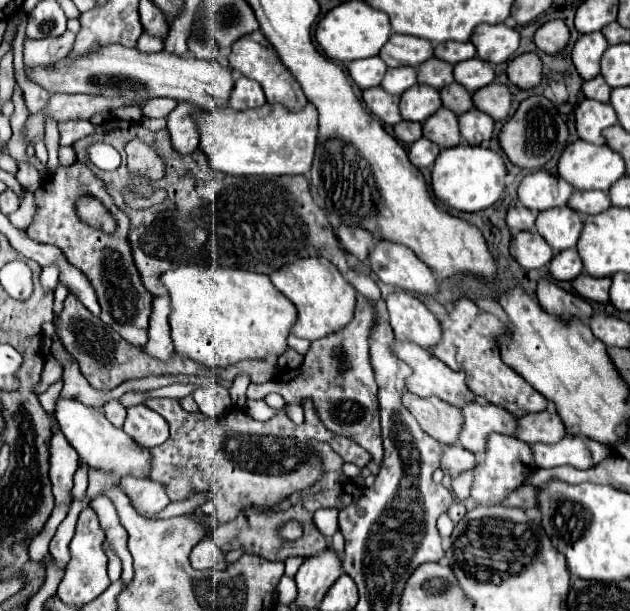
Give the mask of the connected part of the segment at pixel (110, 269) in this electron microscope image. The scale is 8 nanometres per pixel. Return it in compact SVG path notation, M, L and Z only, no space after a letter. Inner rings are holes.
M87 164L59 166L51 176L43 180L43 184L33 192L37 200L37 214L29 226L29 238L41 244L55 244L63 250L67 260L77 266L95 288L97 300L101 304L101 320L119 332L129 344L143 348L147 340L147 326L151 314L151 292L141 284L141 276L133 264L133 252L129 248L129 218L123 210L119 210L105 188L105 182L97 178ZM87 192L99 198L105 208L115 216L117 230L113 234L105 234L83 224L75 214L77 198Z

